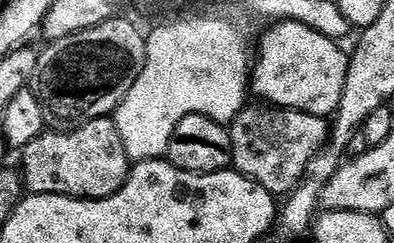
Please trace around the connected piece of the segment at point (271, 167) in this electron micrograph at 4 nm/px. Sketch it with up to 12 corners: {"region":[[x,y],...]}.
{"region":[[247,106],[228,125],[233,168],[274,197],[329,142],[326,117]]}

